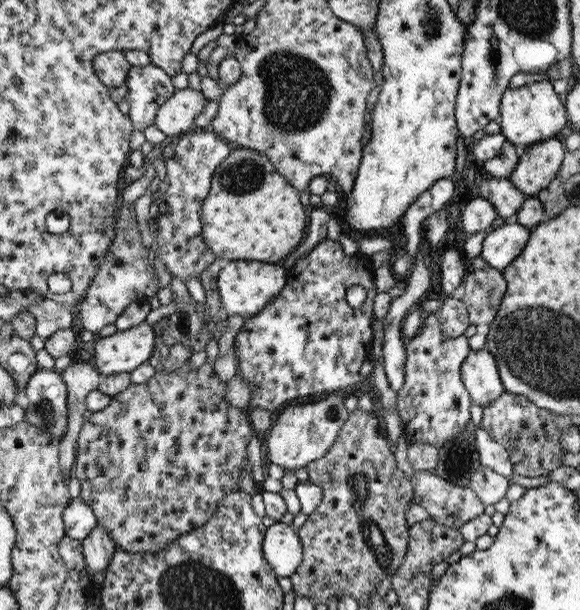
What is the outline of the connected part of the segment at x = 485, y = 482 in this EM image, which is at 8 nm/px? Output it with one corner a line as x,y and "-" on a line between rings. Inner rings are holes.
482,466
474,471
469,481
469,488
474,490
477,498
484,505
494,505
504,499
510,480
489,467

